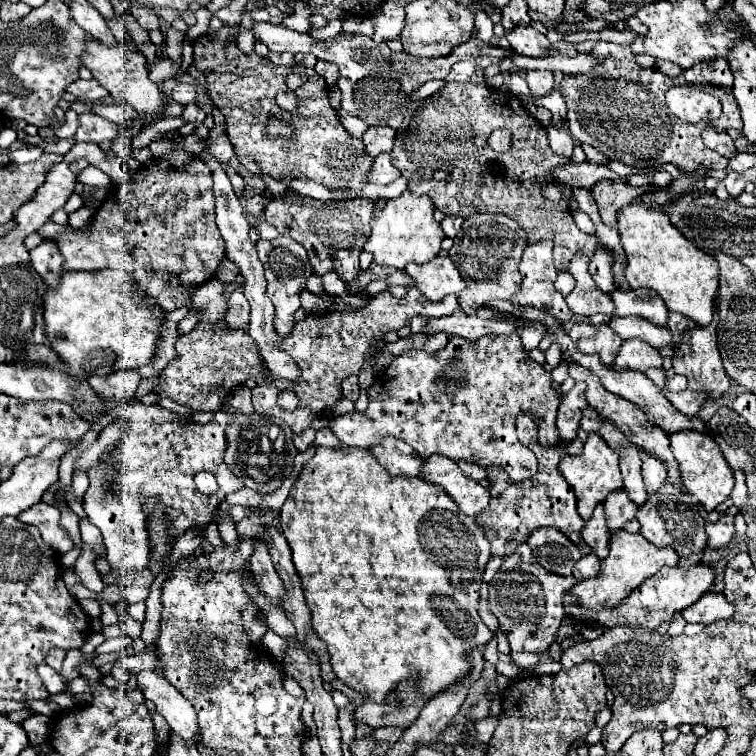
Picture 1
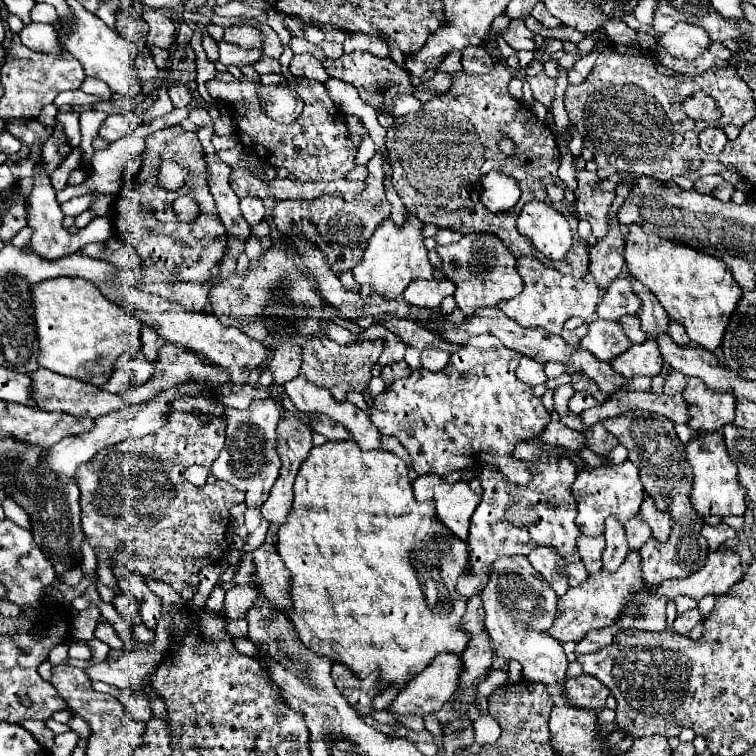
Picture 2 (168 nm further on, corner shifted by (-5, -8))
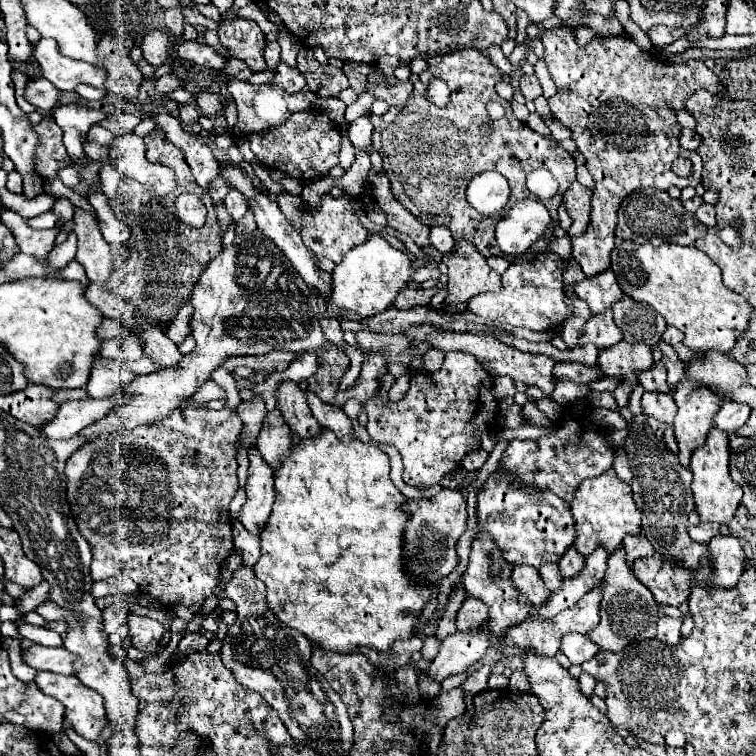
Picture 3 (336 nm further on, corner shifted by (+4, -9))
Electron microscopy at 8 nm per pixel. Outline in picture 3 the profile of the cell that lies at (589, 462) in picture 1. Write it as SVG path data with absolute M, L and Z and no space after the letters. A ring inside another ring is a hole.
M613 468L597 478L587 478L581 482L571 502L571 514L575 518L577 530L575 548L583 556L589 556L595 548L605 548L607 552L613 552L621 546L627 534L641 534L641 514L633 500L631 486L621 482Z

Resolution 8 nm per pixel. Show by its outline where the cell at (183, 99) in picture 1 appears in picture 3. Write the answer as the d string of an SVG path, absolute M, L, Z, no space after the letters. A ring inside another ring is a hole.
M163 74L161 78L157 78L155 84L161 94L167 94L167 92L173 92L175 88L179 88L179 80L175 74Z

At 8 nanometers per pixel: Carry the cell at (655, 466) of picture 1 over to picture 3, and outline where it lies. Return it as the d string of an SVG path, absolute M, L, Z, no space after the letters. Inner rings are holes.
M625 536L623 550L625 550L625 560L629 562L629 566L633 566L633 562L639 558L647 558L655 554L653 546L643 536Z

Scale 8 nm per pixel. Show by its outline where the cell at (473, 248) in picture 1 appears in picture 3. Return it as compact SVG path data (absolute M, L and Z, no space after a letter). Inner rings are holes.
M459 240L453 252L443 256L443 262L447 266L449 292L445 304L449 306L467 302L471 296L477 296L481 292L501 290L501 276L487 266L485 258L467 240Z

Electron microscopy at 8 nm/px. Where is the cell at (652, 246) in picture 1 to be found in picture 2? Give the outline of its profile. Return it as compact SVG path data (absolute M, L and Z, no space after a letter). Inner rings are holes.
M630 225L624 259L630 275L658 297L666 315L672 321L682 323L692 341L708 351L714 351L722 343L722 333L742 297L742 291L724 261L698 253L696 249L688 249L686 245L666 241L658 235L648 235L640 225Z

